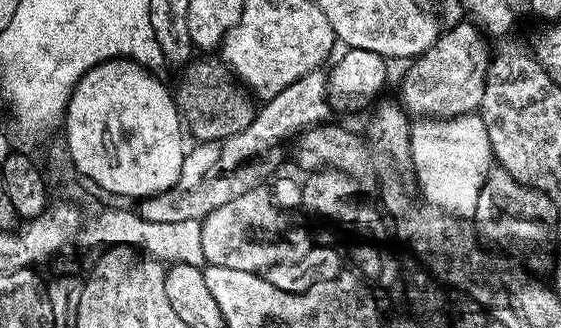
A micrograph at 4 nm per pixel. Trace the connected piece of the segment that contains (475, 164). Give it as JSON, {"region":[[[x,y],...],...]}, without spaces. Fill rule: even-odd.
{"region":[[[471,114],[469,116],[451,116],[448,120],[419,119],[410,129],[410,141],[412,142],[412,150],[410,151],[412,173],[414,172],[419,186],[422,187],[421,199],[427,204],[435,204],[441,212],[448,216],[473,217],[476,210],[476,198],[484,186],[486,175],[490,173],[490,169],[495,163],[488,133],[480,116]]]}

